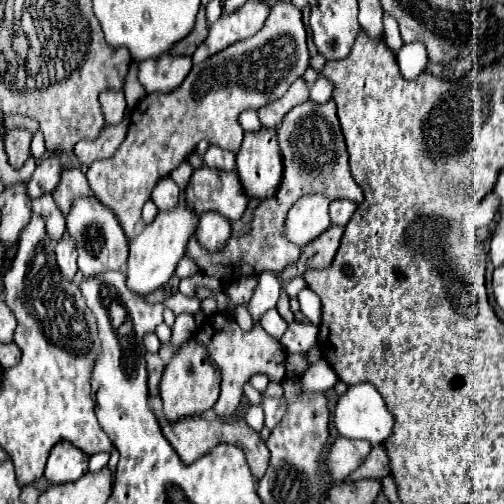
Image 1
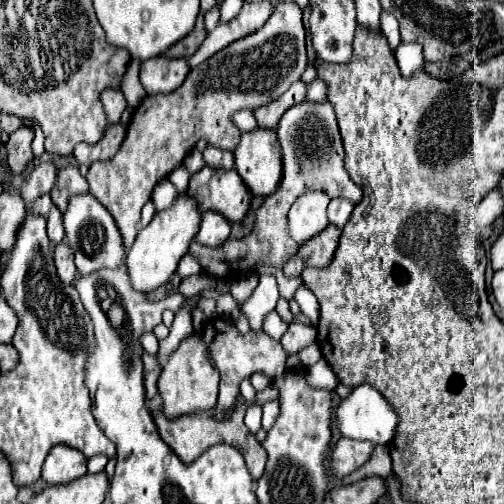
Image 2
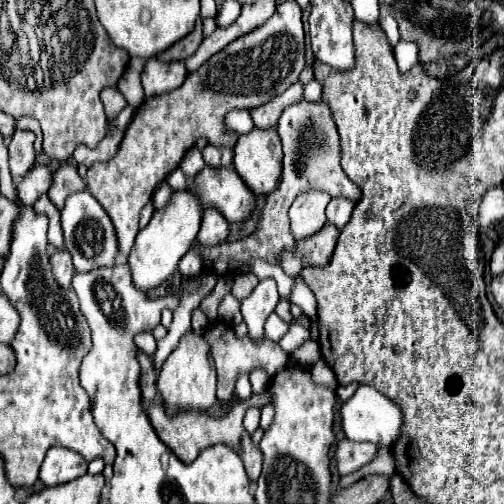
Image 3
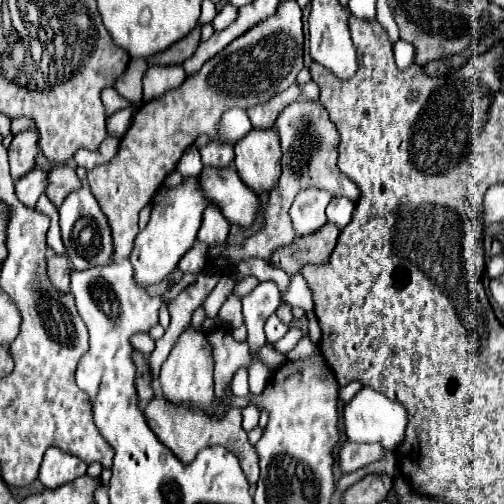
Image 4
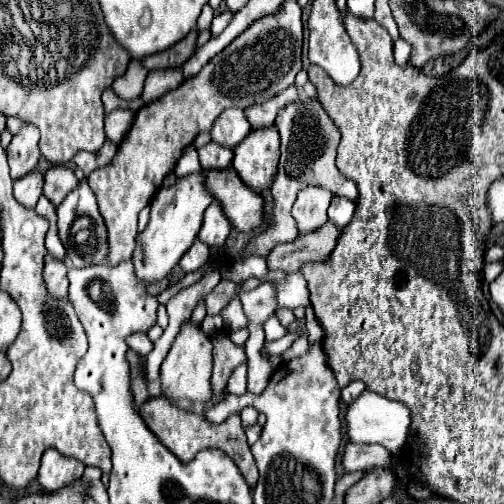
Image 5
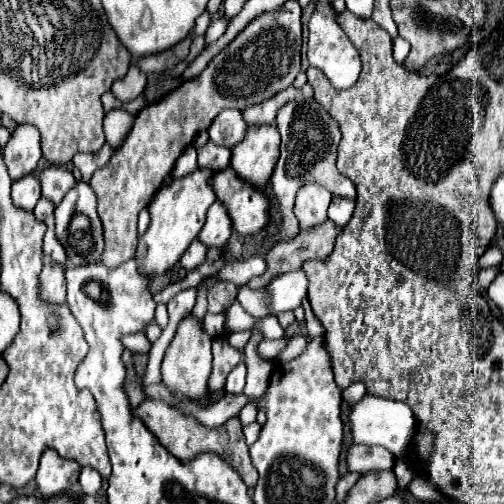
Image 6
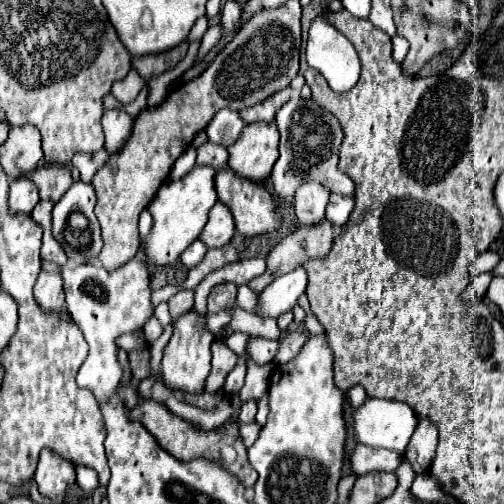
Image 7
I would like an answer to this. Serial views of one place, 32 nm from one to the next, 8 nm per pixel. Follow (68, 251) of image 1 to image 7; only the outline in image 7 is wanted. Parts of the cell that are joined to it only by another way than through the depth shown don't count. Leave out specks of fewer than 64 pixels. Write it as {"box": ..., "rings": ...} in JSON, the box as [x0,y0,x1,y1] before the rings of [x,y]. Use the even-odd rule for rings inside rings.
{"box":[34,272,64,312],"rings":[[[40,272],[36,286],[34,286],[34,296],[44,312],[58,312],[64,308],[64,290],[60,284],[60,272]]]}

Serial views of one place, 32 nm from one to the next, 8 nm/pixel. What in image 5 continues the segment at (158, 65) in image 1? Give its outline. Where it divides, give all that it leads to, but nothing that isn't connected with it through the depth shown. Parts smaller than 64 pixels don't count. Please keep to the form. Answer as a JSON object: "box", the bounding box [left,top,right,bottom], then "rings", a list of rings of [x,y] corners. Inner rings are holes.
{"box":[142,70,182,104],"rings":[[[156,70],[150,72],[144,84],[144,92],[142,92],[142,100],[146,104],[150,104],[152,100],[164,96],[168,90],[174,90],[182,84],[182,72],[180,70]]]}

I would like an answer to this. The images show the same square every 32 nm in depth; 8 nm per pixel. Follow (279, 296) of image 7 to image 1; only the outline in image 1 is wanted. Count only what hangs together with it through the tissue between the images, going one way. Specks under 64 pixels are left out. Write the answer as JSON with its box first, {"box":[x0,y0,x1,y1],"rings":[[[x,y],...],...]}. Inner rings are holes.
{"box":[298,288,320,324],"rings":[[[304,288],[298,292],[298,302],[300,302],[300,310],[302,314],[312,322],[312,324],[320,324],[320,298],[310,290]]]}

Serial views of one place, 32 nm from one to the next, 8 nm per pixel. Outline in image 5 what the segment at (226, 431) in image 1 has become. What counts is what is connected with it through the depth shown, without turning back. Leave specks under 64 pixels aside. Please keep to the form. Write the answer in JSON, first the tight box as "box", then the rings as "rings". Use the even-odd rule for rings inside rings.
{"box":[138,398,258,486],"rings":[[[150,398],[144,402],[144,406],[138,410],[142,420],[146,422],[146,426],[154,432],[154,436],[182,462],[190,462],[200,450],[206,450],[206,448],[218,448],[222,452],[226,452],[234,464],[240,468],[244,480],[248,486],[254,486],[258,482],[258,468],[256,464],[252,462],[252,452],[250,452],[250,446],[246,442],[246,434],[244,434],[244,428],[242,428],[242,422],[240,422],[240,414],[232,414],[226,422],[222,424],[208,424],[202,416],[194,414],[194,412],[186,412],[182,408],[176,408],[172,406],[166,398]]]}

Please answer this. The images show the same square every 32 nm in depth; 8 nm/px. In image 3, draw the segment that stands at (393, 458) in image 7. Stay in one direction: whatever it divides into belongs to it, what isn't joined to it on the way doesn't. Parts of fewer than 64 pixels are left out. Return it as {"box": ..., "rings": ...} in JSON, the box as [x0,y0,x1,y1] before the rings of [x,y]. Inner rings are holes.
{"box":[336,438,380,476],"rings":[[[344,438],[336,450],[336,466],[338,466],[340,476],[356,472],[364,464],[372,462],[378,454],[378,448],[380,446],[372,444],[372,442],[352,442],[352,440]]]}

